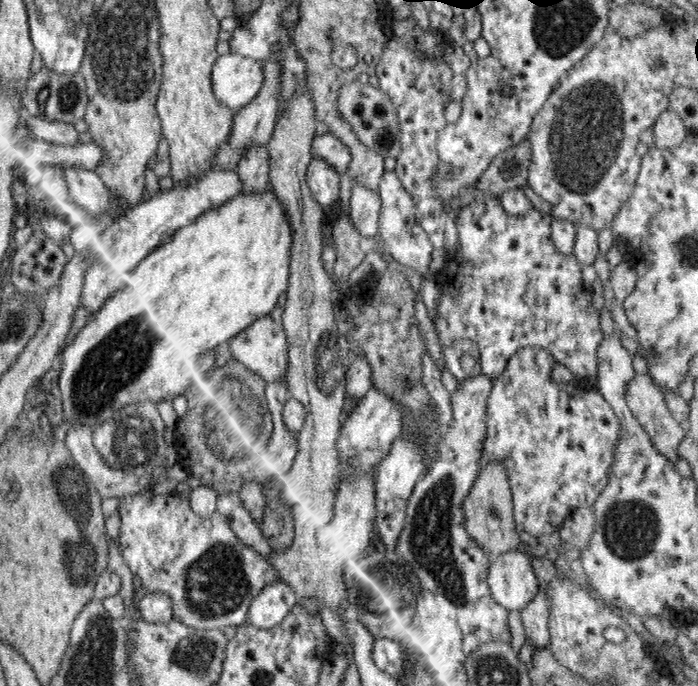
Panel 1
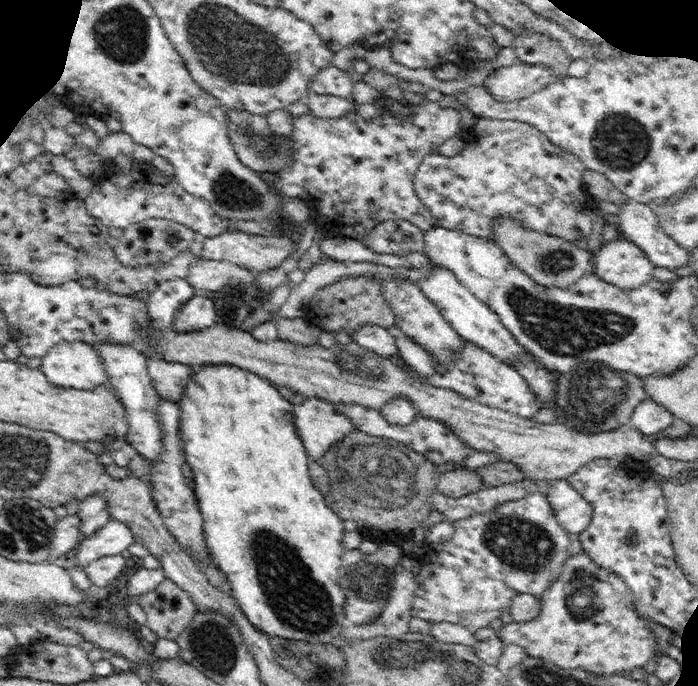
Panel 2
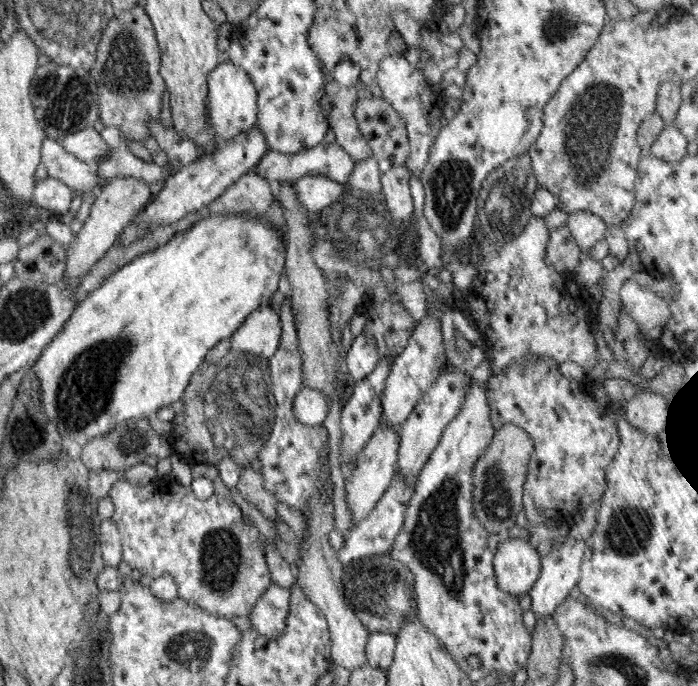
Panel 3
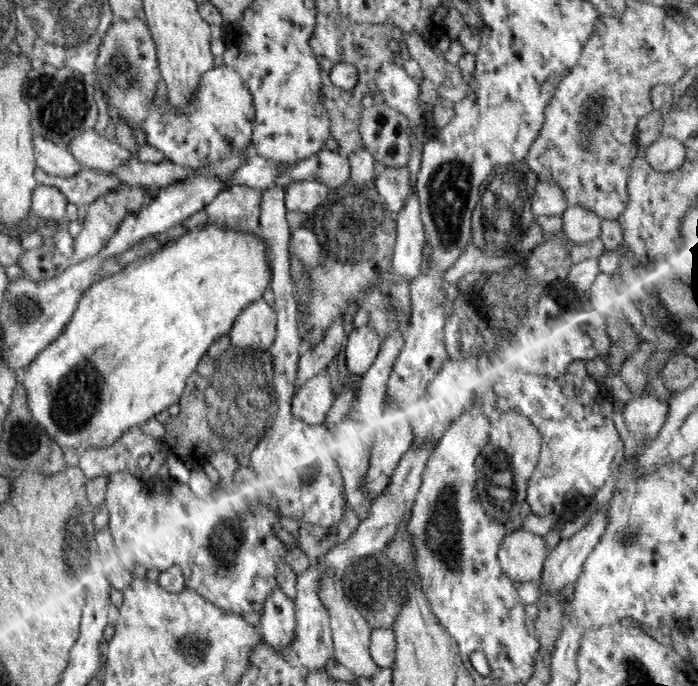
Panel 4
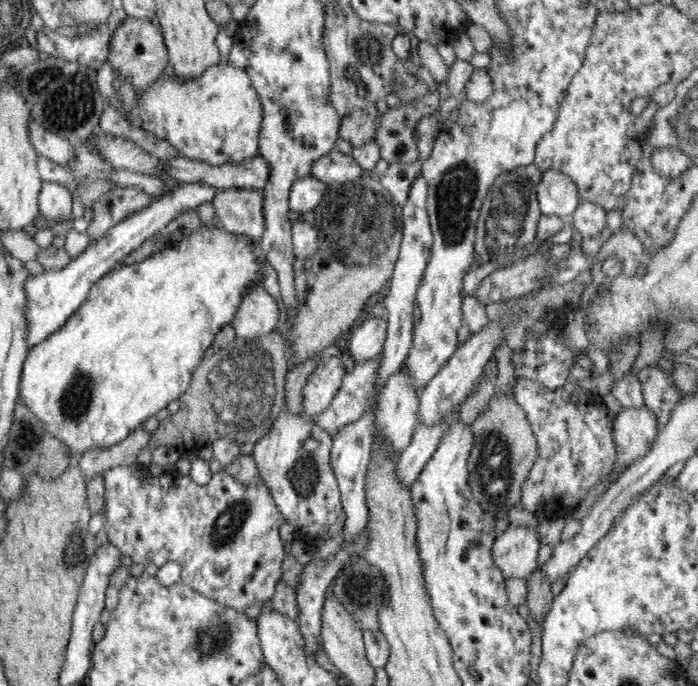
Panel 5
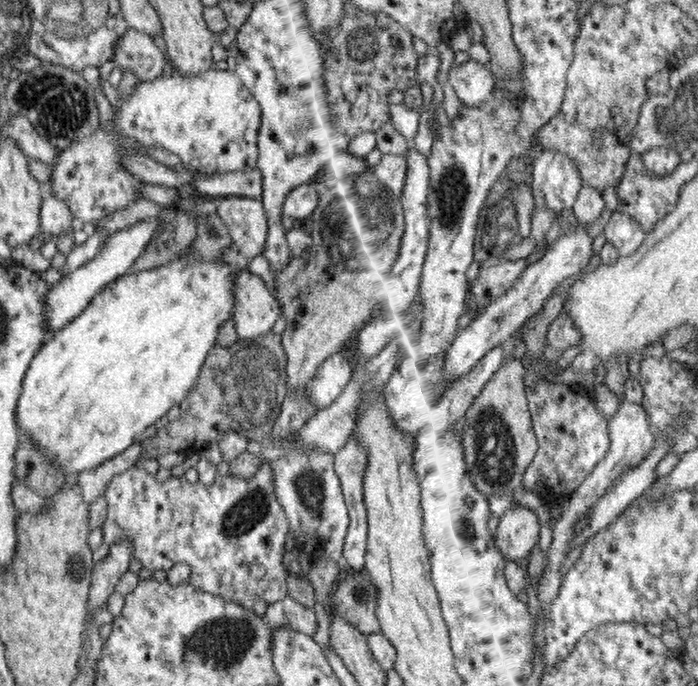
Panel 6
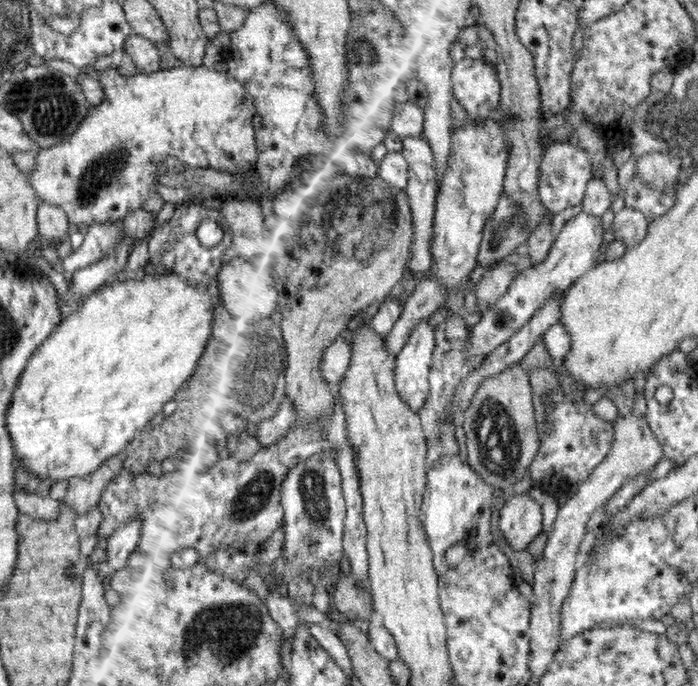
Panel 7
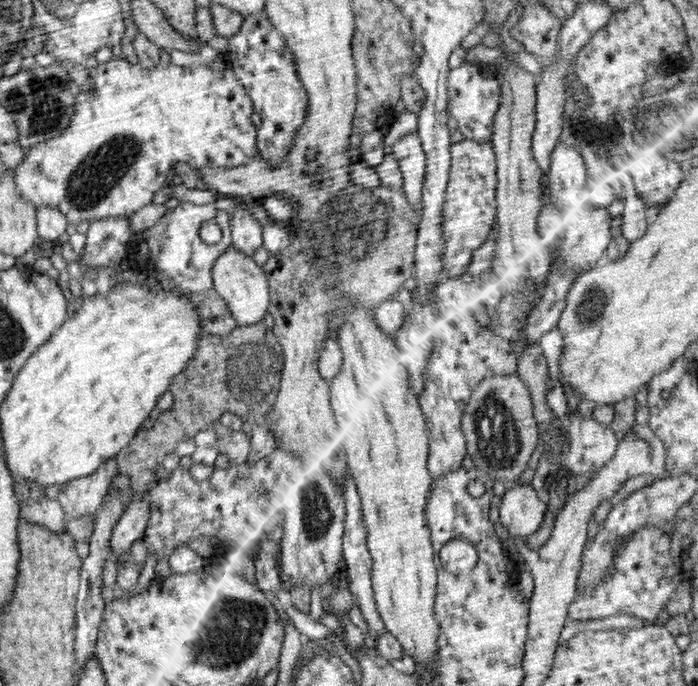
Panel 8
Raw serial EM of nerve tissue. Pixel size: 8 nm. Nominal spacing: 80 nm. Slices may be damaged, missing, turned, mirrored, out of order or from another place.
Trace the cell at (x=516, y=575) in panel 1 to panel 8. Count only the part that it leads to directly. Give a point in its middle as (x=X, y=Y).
(x=522, y=510)

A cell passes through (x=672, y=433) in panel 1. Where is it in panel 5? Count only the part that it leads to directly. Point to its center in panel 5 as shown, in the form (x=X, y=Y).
(x=635, y=429)

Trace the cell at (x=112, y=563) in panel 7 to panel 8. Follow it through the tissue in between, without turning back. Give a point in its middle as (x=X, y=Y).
(x=133, y=523)

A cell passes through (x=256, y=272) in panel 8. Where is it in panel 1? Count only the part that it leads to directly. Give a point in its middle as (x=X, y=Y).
(x=263, y=348)

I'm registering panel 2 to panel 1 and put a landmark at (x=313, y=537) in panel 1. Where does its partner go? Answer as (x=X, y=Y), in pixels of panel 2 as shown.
(x=517, y=445)

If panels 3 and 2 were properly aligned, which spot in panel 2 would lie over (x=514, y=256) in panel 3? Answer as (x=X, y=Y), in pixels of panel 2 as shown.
(x=323, y=158)

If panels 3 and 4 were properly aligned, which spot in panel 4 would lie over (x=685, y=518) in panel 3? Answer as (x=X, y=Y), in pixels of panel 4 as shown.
(x=688, y=516)

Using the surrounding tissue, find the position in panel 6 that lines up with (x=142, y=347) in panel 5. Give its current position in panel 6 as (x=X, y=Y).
(x=144, y=355)

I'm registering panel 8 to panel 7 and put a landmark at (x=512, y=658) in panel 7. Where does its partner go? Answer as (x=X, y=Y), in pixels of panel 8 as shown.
(x=513, y=659)

